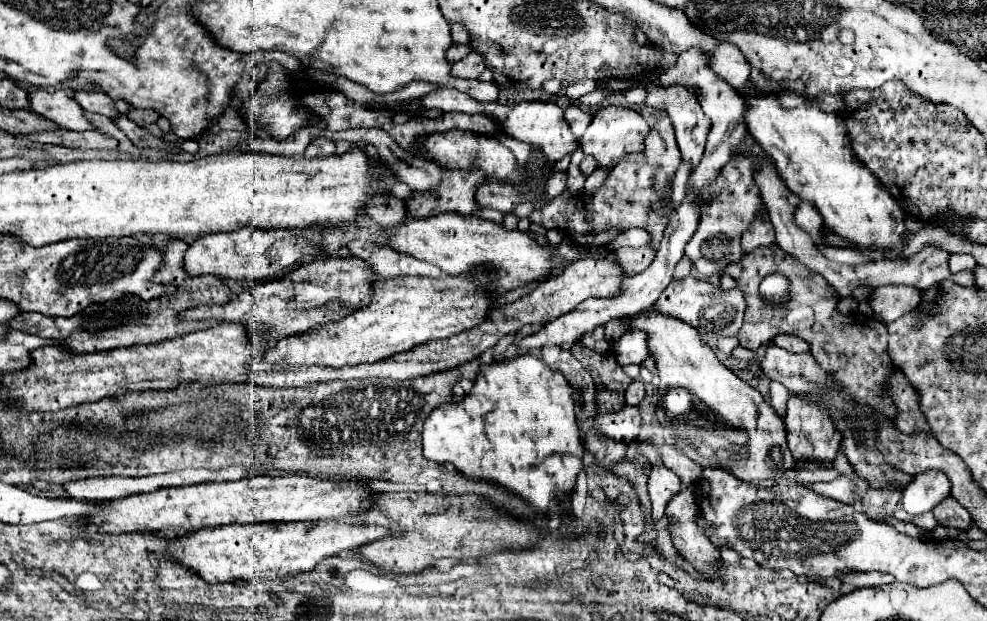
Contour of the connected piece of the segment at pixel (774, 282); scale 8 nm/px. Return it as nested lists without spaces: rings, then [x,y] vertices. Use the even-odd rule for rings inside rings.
[[[770,273],[762,279],[759,285],[760,294],[768,299],[776,299],[782,301],[788,297],[788,282],[782,282],[782,275],[778,273]]]

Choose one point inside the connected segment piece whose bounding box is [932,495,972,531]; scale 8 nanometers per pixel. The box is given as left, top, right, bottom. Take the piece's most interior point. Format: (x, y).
(950, 513)

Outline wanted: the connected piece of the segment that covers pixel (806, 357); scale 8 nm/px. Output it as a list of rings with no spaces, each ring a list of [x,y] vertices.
[[[770,345],[766,357],[760,363],[762,371],[770,379],[780,381],[790,393],[816,393],[826,391],[828,373],[814,361],[810,353],[790,353],[776,345]]]

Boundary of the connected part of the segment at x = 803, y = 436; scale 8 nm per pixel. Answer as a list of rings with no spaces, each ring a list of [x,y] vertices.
[[[792,395],[786,405],[786,417],[784,417],[784,429],[786,429],[786,441],[788,449],[796,459],[808,459],[808,461],[832,461],[836,453],[840,451],[842,435],[834,429],[834,423],[830,415],[820,407],[812,405],[798,395]]]

